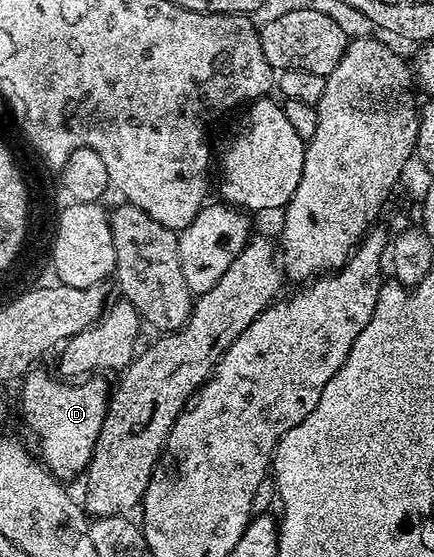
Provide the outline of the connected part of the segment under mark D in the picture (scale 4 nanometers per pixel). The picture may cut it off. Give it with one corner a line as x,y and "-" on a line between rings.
31,369
20,382
22,384
22,418
26,421
27,428
34,433
35,440
38,441
37,457
42,465
59,480
74,478
77,474
78,477
85,475
86,468
92,460
92,452
96,448
96,436
100,436
100,424
104,424
106,406
110,403
108,385
106,386
105,380
102,379
105,377
90,376
85,380
59,380
53,373
45,374
38,369

